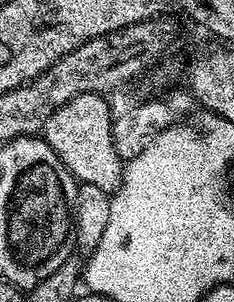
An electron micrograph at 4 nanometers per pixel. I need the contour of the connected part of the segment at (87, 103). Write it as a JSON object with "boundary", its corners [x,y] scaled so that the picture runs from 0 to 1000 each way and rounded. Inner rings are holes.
{"boundary":[[[350,308],[282,334],[282,348],[214,374],[179,454],[329,599],[410,613],[479,639],[513,616],[521,530],[513,510],[496,503],[491,467],[479,460],[487,368],[462,358],[453,331],[444,315]]]}

